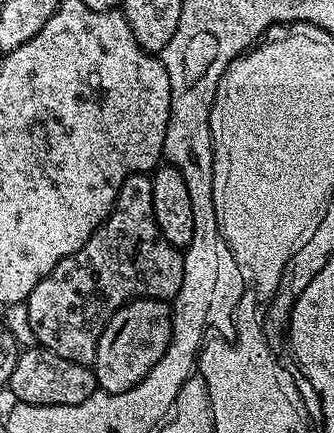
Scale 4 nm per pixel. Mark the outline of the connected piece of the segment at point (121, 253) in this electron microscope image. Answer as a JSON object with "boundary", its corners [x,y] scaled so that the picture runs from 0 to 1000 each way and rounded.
{"boundary":[[[440,400],[383,409],[368,432],[356,432],[350,464],[314,517],[278,536],[272,552],[260,552],[225,589],[201,589],[201,598],[165,607],[156,626],[105,654],[105,672],[93,672],[87,693],[72,702],[81,730],[93,734],[93,764],[105,764],[120,804],[165,811],[165,820],[189,820],[189,829],[213,829],[240,843],[275,845],[296,783],[347,714],[416,686],[515,691],[530,684],[554,633],[554,598],[545,577],[488,552],[476,515],[464,515],[464,478],[452,469],[455,420],[455,406]]]}

